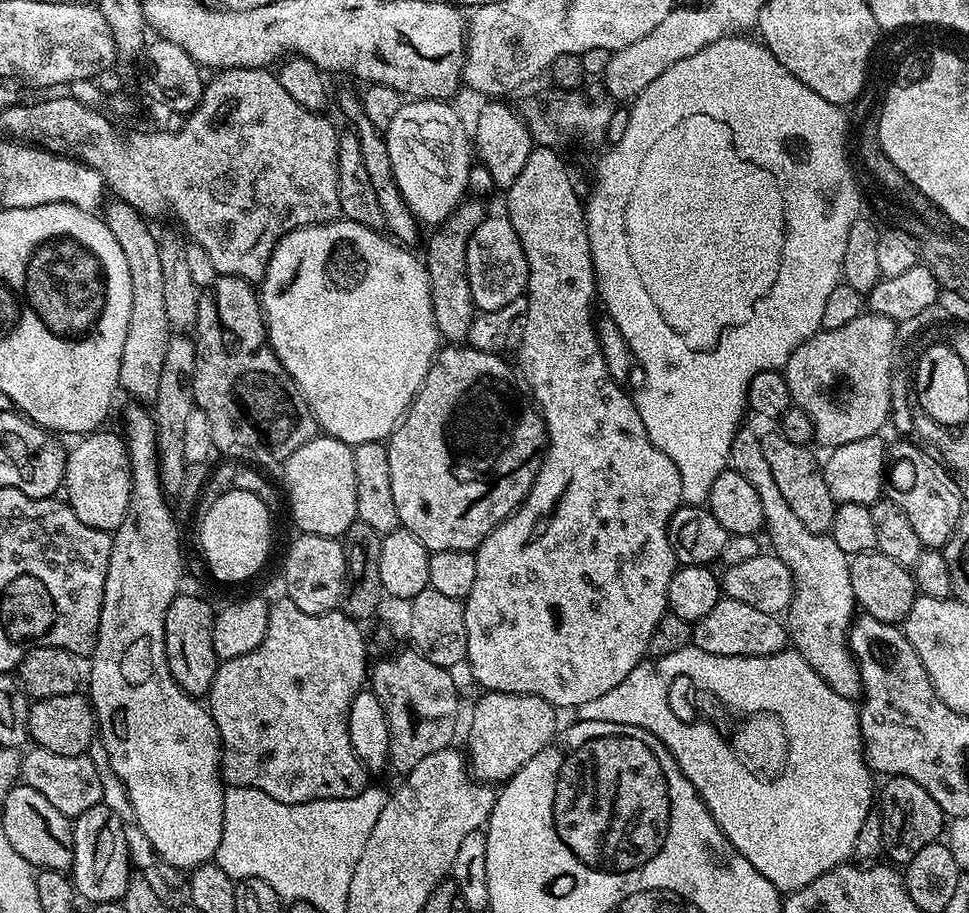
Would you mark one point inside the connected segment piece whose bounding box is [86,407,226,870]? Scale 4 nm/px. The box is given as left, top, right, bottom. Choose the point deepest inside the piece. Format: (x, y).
(163, 744)

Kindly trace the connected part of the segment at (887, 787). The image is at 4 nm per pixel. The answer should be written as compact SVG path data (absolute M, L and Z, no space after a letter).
M893 776L883 782L884 789L878 792L878 811L884 827L884 851L893 865L907 866L918 850L941 839L940 831L945 831L946 817L938 802L934 802L918 782L905 776Z

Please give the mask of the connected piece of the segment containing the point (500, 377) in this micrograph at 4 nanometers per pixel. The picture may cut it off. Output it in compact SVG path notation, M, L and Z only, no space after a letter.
M444 346L436 353L432 360L430 370L413 398L412 405L404 413L404 419L396 425L386 443L388 445L388 457L390 458L390 486L393 487L394 506L398 506L398 518L402 527L422 546L426 546L429 553L438 550L466 550L467 552L479 548L480 543L489 536L507 516L519 508L520 503L528 497L528 491L532 488L534 478L540 469L540 461L548 443L548 431L544 429L544 418L540 415L540 409L527 395L519 396L512 392L518 384L518 376L507 364L503 355L494 352L483 352L471 346Z

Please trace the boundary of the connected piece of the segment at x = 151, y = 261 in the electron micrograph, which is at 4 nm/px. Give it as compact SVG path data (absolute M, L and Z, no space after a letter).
M119 198L107 201L102 219L110 226L110 234L114 234L118 246L122 246L122 254L126 254L126 263L130 265L131 314L122 352L122 366L119 367L121 389L138 398L152 400L157 394L166 346L172 335L171 324L166 318L158 236L148 229L149 221L142 218L134 206Z

